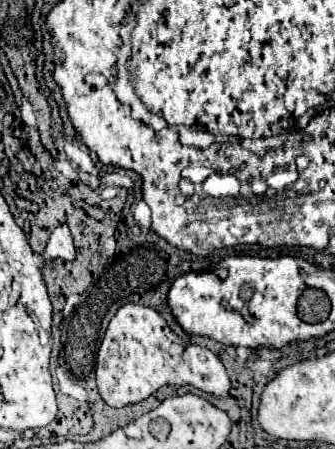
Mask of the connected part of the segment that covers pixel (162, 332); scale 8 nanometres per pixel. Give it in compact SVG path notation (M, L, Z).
M127 303L111 319L96 359L96 384L103 401L111 407L125 407L147 399L165 385L191 385L215 397L227 397L231 379L221 359L205 347L183 343L151 307Z

